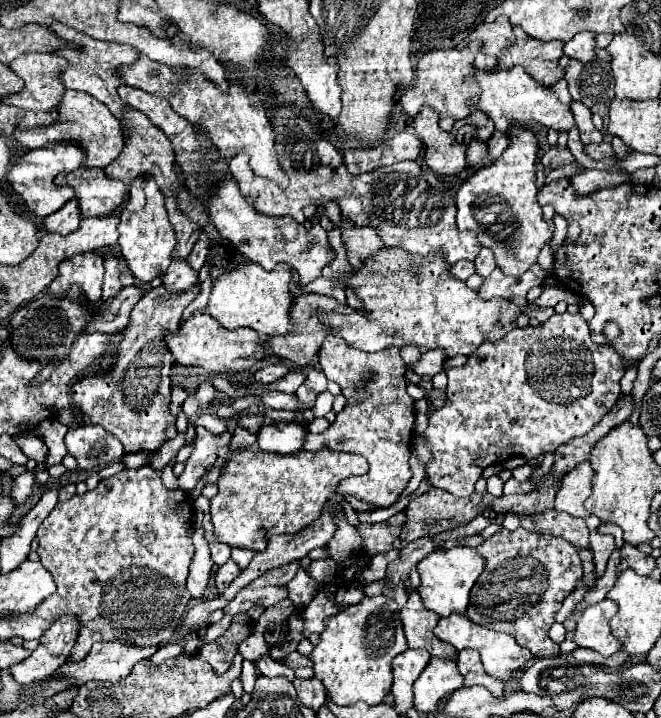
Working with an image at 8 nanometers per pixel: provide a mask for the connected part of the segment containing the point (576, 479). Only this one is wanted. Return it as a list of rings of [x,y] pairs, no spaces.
[[[582,462],[574,470],[570,470],[560,482],[554,508],[558,512],[568,512],[572,516],[586,518],[588,512],[584,510],[584,500],[592,492],[590,490],[590,478],[592,476],[594,476],[594,472],[590,468],[590,462]]]

